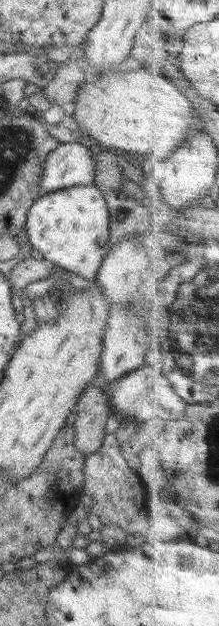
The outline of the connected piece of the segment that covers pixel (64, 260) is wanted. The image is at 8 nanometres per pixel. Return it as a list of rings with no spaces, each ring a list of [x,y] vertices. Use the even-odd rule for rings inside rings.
[[[92,183],[70,186],[41,194],[30,209],[26,230],[29,242],[45,260],[55,266],[94,281],[101,260],[109,251],[110,215],[105,196]]]

